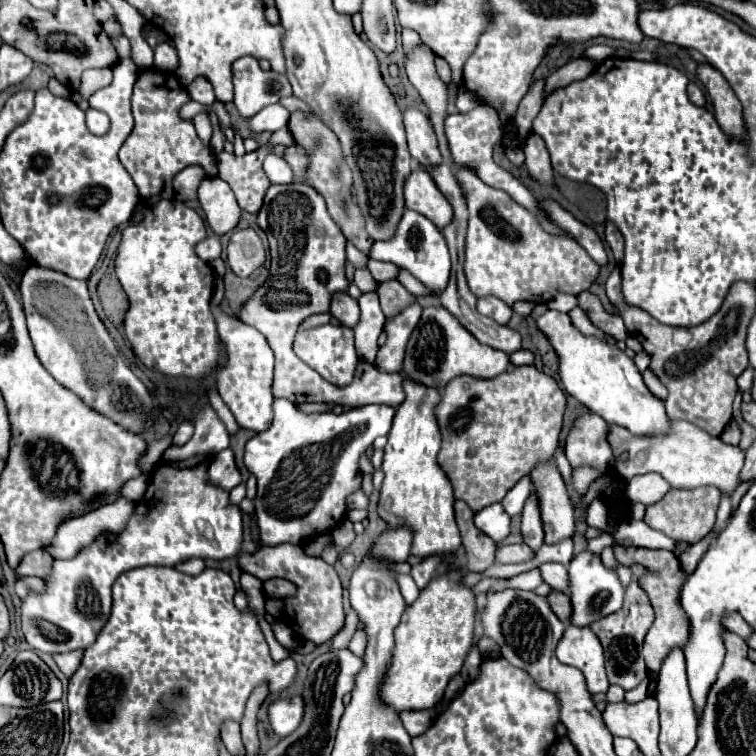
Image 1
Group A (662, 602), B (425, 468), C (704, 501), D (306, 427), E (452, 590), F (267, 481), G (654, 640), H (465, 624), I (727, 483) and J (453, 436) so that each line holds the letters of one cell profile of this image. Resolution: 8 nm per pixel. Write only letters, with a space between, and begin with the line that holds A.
A G
B
C
D F
E H
I
J

